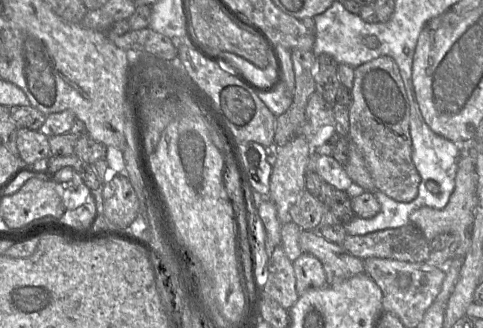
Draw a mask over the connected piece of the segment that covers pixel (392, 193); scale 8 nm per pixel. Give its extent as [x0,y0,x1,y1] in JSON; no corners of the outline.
[347,56,421,202]

